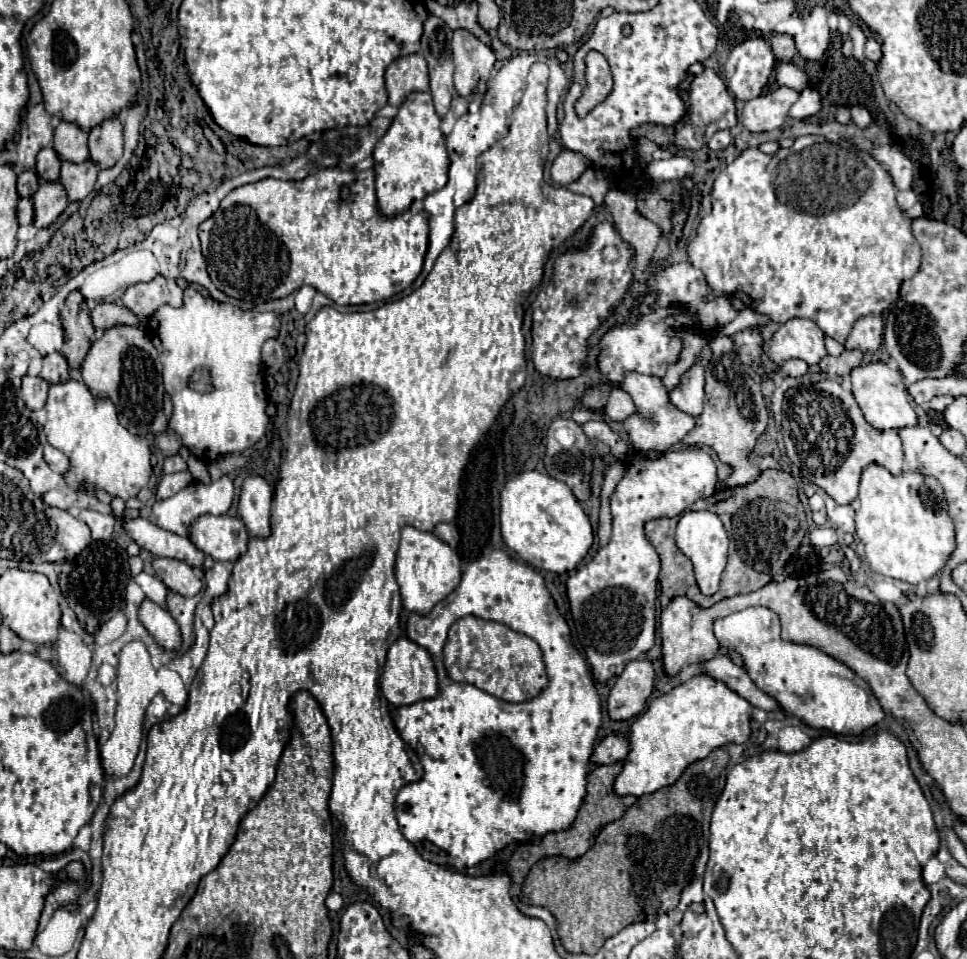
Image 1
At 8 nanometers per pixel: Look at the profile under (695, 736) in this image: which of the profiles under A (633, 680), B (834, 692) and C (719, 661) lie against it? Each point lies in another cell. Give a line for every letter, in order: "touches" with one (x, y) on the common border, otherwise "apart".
A: touches (641, 711)
B: apart
C: touches (729, 688)

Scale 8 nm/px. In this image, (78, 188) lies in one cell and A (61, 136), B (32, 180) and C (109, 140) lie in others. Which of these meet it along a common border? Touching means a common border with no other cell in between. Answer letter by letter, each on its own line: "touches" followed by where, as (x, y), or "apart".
A: touches (76, 162)
B: apart
C: touches (94, 162)

